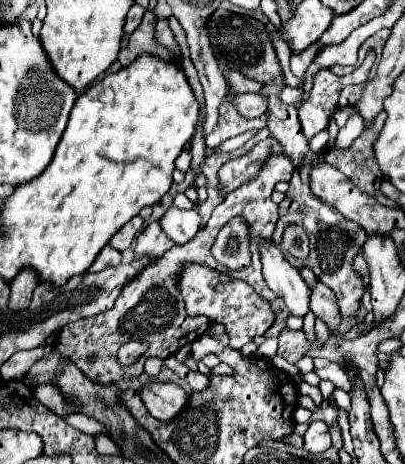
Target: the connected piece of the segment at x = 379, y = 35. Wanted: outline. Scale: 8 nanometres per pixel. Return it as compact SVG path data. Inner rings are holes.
M381 29L381 31L377 31L373 37L369 37L363 45L361 45L361 49L358 51L358 58L359 63L358 65L361 65L363 62L363 57L365 57L365 53L367 53L367 49L375 49L376 52L376 64L374 65L373 70L376 69L376 66L378 66L381 57L382 57L382 51L385 46L385 43L387 41L387 37L389 37L389 29Z

